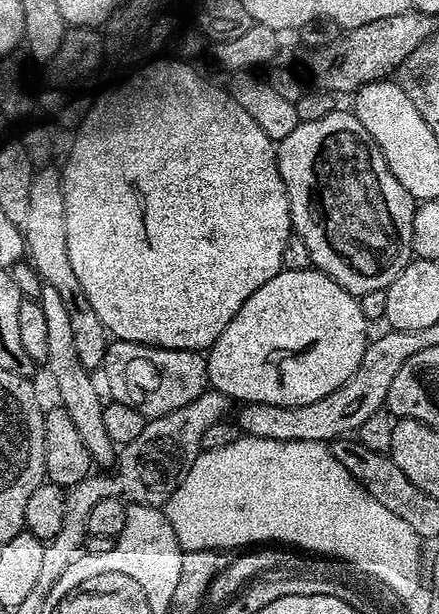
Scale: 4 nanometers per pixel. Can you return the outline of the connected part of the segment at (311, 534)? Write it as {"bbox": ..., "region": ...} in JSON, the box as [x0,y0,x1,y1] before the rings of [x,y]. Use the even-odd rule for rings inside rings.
{"bbox":[165,435,421,588],"region":[[[243,435],[237,441],[233,441],[233,445],[225,445],[222,449],[202,450],[195,456],[193,465],[185,473],[181,485],[167,498],[165,510],[167,519],[173,525],[173,533],[177,533],[177,541],[185,550],[209,549],[210,547],[216,549],[241,547],[239,549],[243,549],[250,545],[254,539],[267,539],[267,535],[301,537],[301,542],[309,547],[320,547],[322,551],[339,551],[341,555],[351,555],[351,559],[355,559],[355,563],[363,563],[363,567],[367,567],[367,571],[375,571],[375,575],[379,575],[379,579],[387,579],[390,588],[403,584],[406,578],[414,579],[415,547],[421,542],[419,535],[413,533],[413,529],[409,529],[409,525],[405,525],[405,521],[401,521],[401,517],[397,517],[397,513],[389,513],[389,509],[385,509],[385,505],[381,505],[381,501],[374,499],[363,488],[351,476],[349,469],[345,469],[345,465],[341,465],[341,461],[337,461],[337,457],[333,457],[333,453],[327,443],[318,443],[317,441],[277,441],[276,439],[266,439],[265,437]]]}

